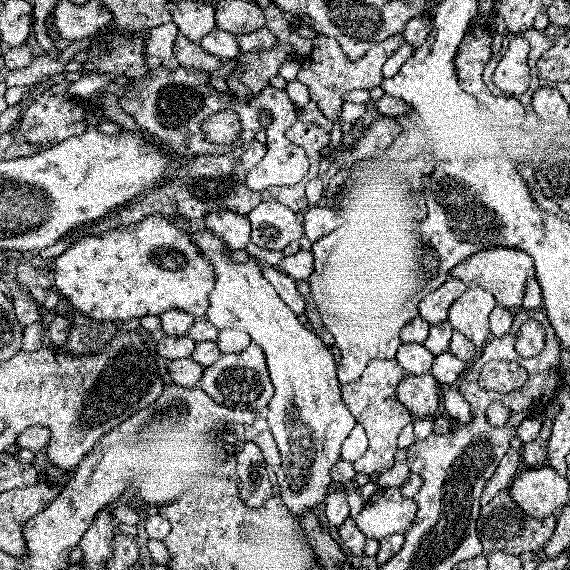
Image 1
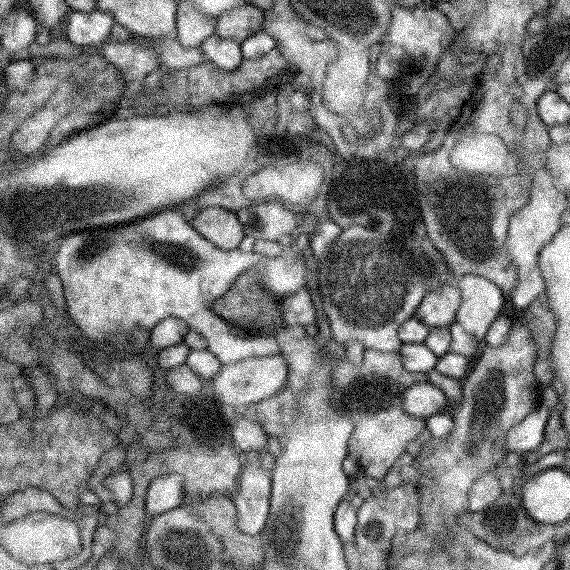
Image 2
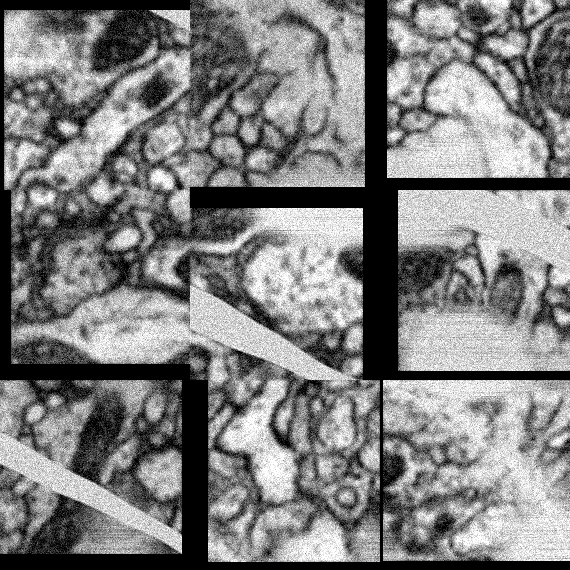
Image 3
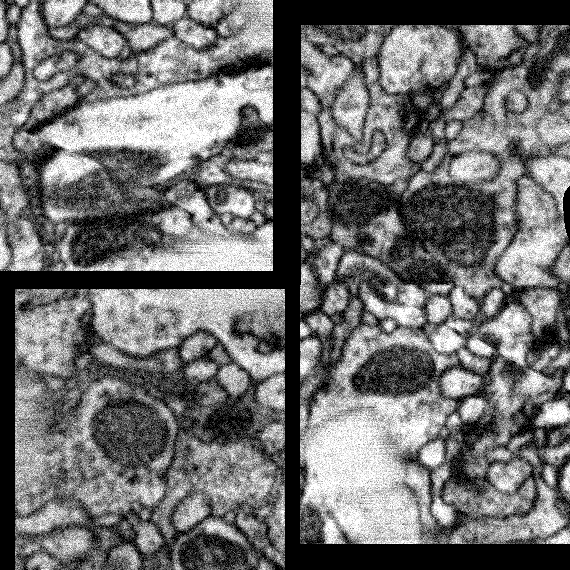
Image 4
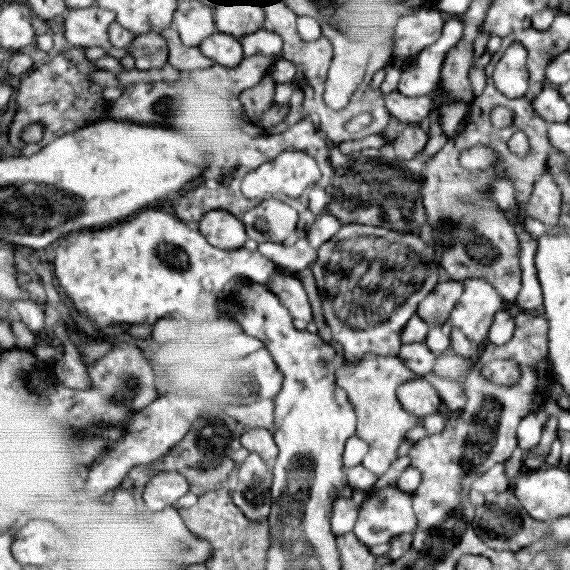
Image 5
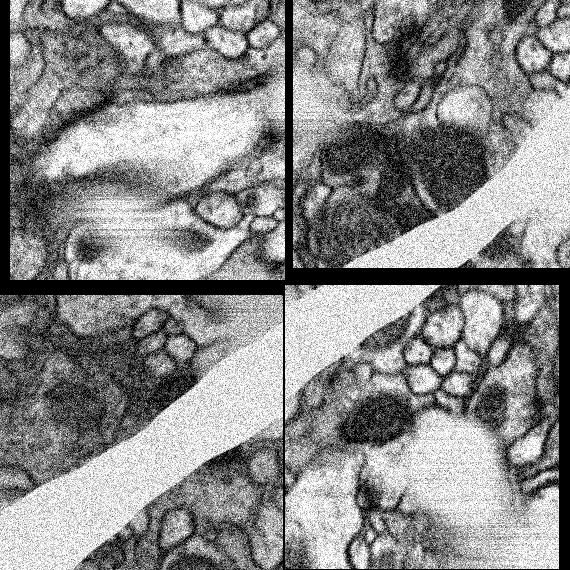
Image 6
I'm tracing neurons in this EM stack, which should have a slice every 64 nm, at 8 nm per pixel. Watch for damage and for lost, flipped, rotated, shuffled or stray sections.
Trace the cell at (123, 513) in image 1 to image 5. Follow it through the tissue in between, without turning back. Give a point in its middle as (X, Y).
(123, 503)

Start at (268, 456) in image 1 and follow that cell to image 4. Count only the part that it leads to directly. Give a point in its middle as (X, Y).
(275, 437)

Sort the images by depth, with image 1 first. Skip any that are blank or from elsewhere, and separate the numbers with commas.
1, 3, 5, 2, 6, 4

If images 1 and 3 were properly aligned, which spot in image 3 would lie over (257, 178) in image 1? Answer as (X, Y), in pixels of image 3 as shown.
(465, 537)

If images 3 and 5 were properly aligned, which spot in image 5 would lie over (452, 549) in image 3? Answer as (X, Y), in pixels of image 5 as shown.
(244, 190)

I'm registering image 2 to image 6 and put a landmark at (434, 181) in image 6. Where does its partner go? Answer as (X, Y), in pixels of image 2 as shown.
(444, 222)

